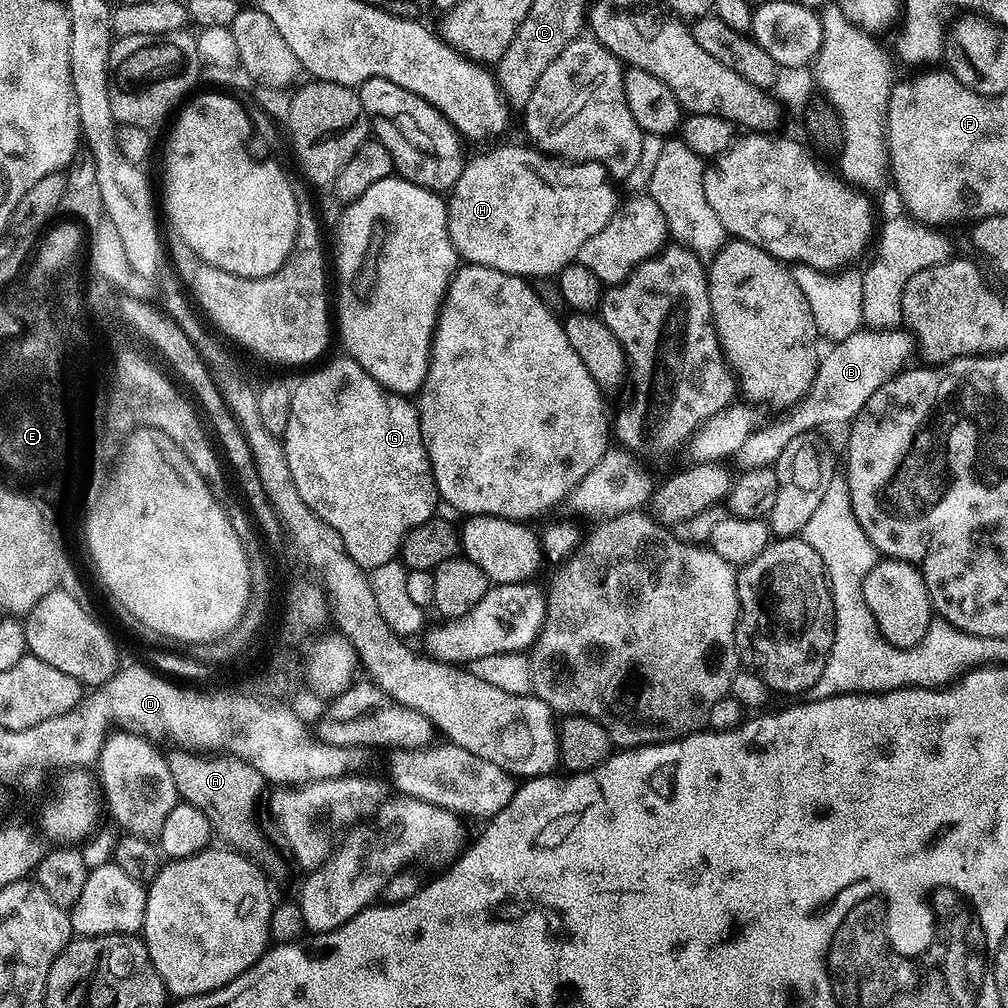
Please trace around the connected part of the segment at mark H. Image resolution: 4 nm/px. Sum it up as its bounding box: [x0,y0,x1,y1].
[446,144,622,278]

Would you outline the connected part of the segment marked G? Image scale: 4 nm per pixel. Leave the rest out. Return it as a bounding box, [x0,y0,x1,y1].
[282,354,441,570]

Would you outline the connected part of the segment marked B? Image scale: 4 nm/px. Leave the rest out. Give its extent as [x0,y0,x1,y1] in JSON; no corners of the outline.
[734,326,918,469]

